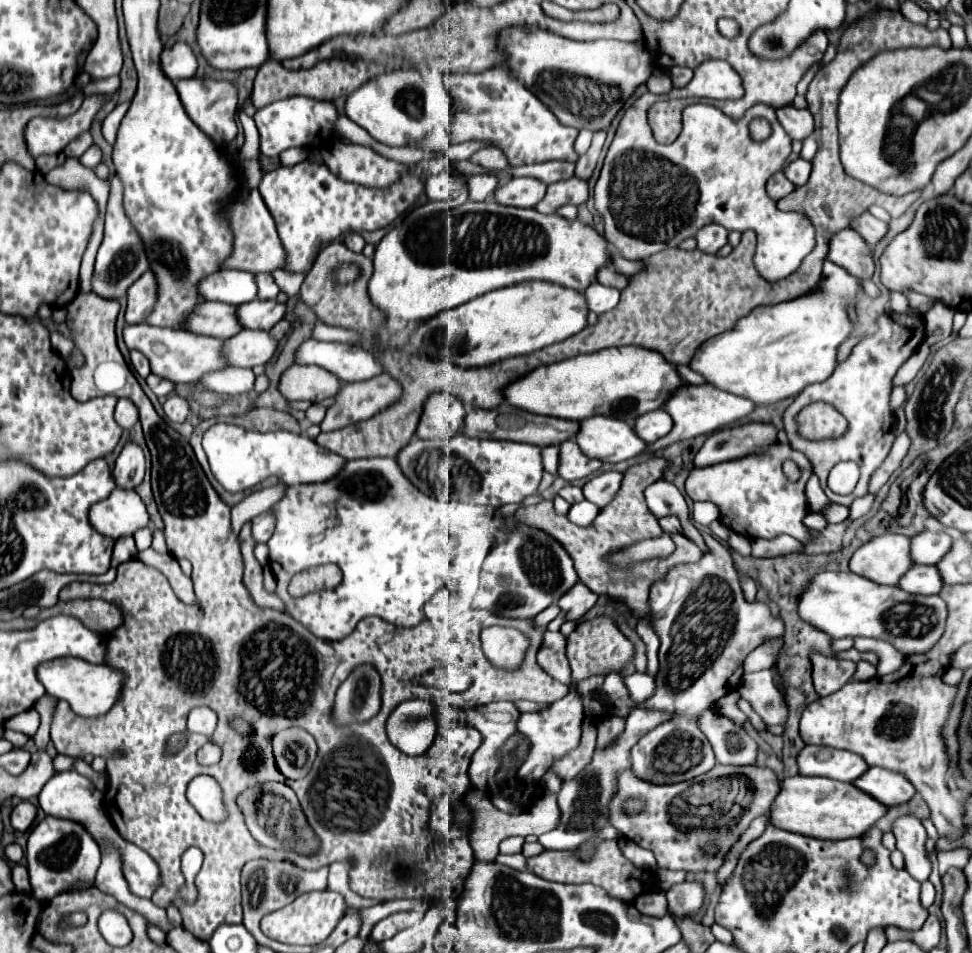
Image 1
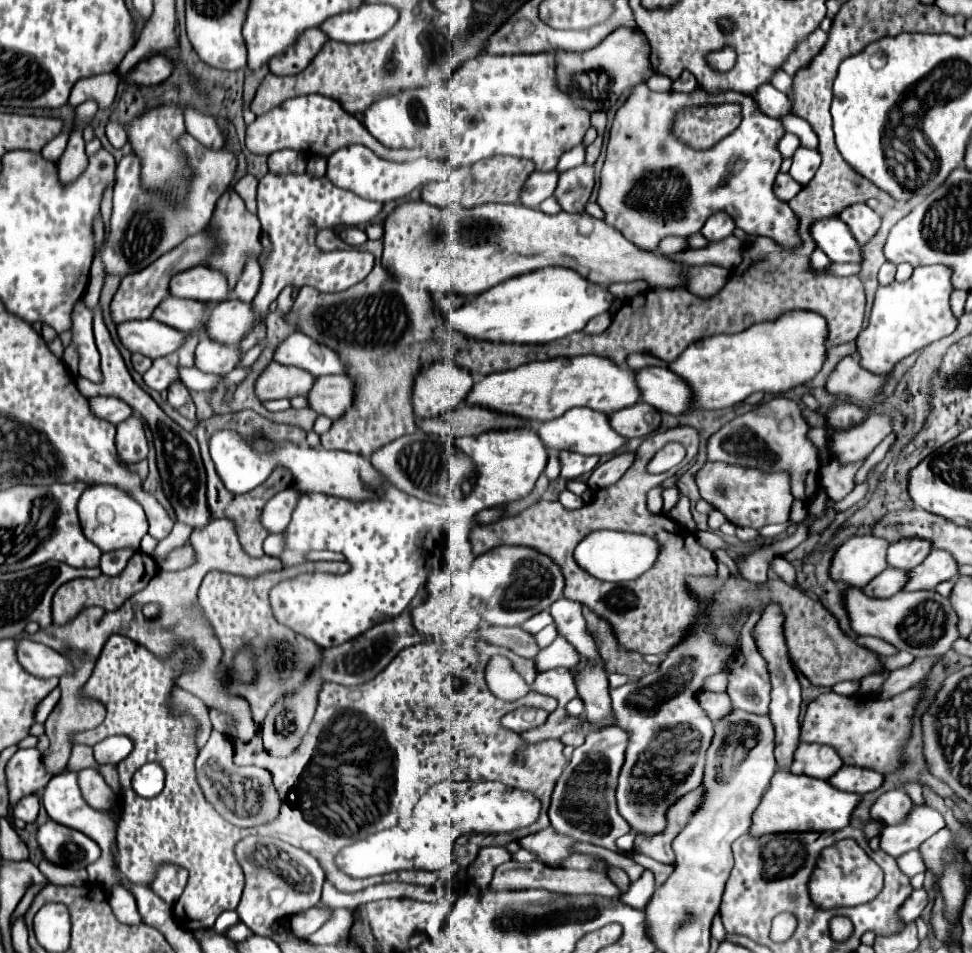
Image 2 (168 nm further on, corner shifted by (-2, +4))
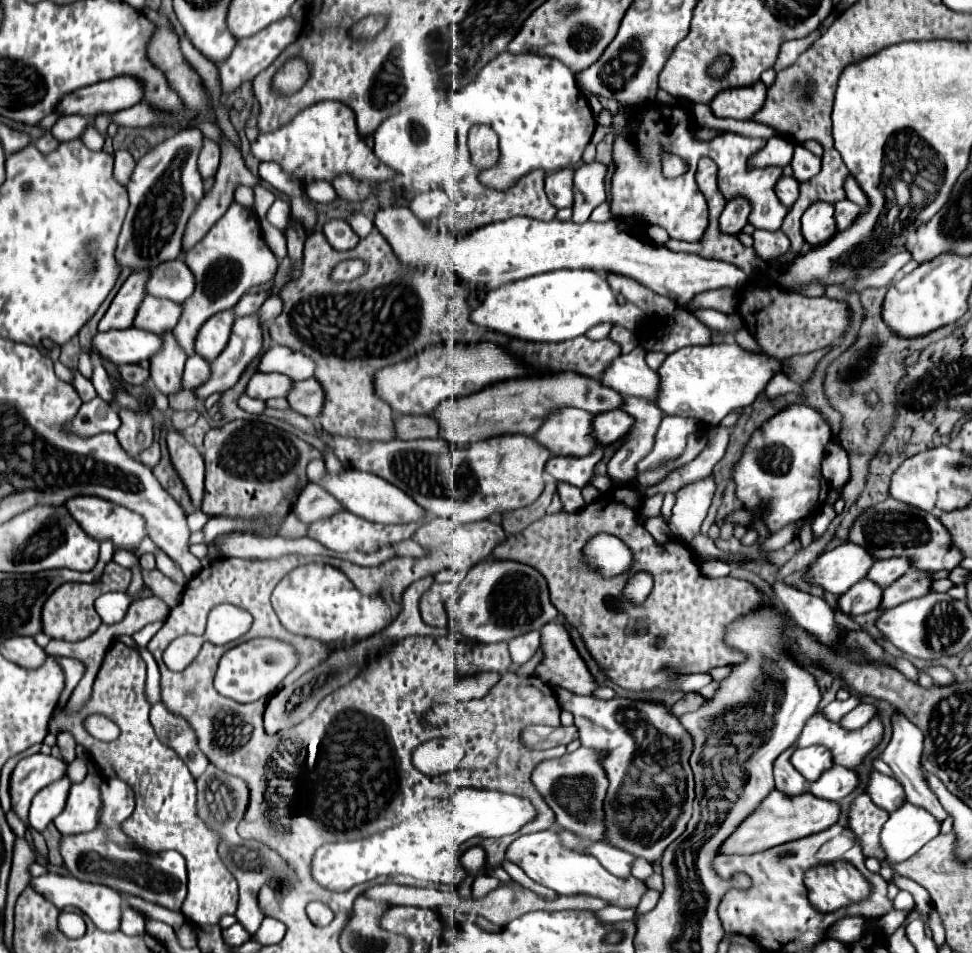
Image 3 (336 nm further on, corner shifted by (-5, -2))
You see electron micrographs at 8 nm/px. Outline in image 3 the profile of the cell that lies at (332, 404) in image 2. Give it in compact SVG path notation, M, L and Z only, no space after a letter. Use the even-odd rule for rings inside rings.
M305 379L305 381L295 381L293 387L287 393L287 403L291 409L295 409L297 413L317 419L317 413L321 413L321 405L323 405L323 389L315 379Z

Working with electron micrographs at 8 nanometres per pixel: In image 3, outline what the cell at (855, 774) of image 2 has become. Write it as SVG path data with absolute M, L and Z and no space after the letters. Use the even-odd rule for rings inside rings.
M833 765L817 781L809 785L809 793L827 801L841 801L857 787L857 781L857 773L841 765Z

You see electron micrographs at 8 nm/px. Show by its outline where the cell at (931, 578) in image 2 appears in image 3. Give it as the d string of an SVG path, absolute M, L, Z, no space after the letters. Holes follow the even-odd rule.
M909 569L903 577L899 577L893 585L889 585L883 591L881 597L881 605L879 611L891 609L895 605L901 605L909 599L917 599L923 597L925 593L929 593L929 585L931 585L931 573L915 573L917 569Z

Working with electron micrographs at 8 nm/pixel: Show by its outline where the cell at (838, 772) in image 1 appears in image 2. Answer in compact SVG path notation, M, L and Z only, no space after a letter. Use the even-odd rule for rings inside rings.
M800 743L794 751L794 761L790 771L802 775L814 775L818 779L830 779L844 761L840 759L838 751L828 745L818 743Z

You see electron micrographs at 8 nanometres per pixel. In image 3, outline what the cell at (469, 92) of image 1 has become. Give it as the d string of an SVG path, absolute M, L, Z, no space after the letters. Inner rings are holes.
M501 53L481 69L477 79L453 93L449 113L455 115L453 127L459 135L459 155L467 165L467 131L475 123L491 125L501 141L501 167L479 173L487 189L505 191L533 169L553 173L581 165L581 155L595 131L595 117L585 95L575 83L575 75L561 61L543 55Z

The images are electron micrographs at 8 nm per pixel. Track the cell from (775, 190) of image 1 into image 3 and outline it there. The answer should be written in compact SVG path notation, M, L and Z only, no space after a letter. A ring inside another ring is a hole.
M781 177L775 185L775 193L785 207L791 207L799 197L799 181L793 177Z

